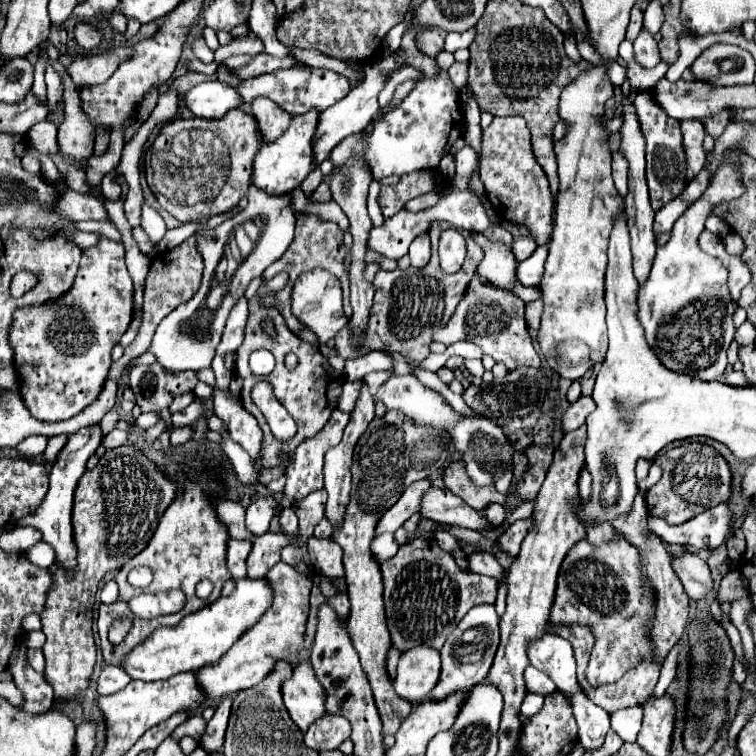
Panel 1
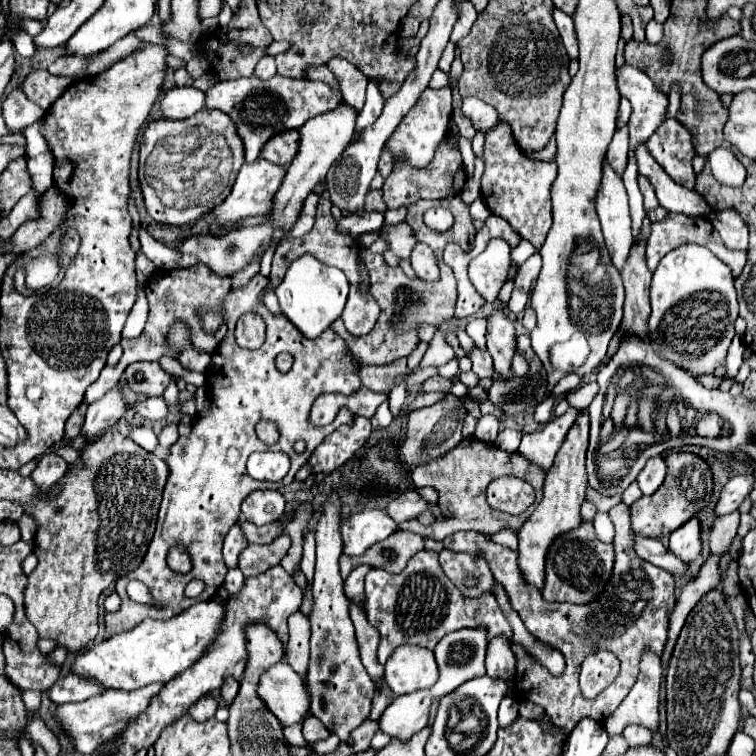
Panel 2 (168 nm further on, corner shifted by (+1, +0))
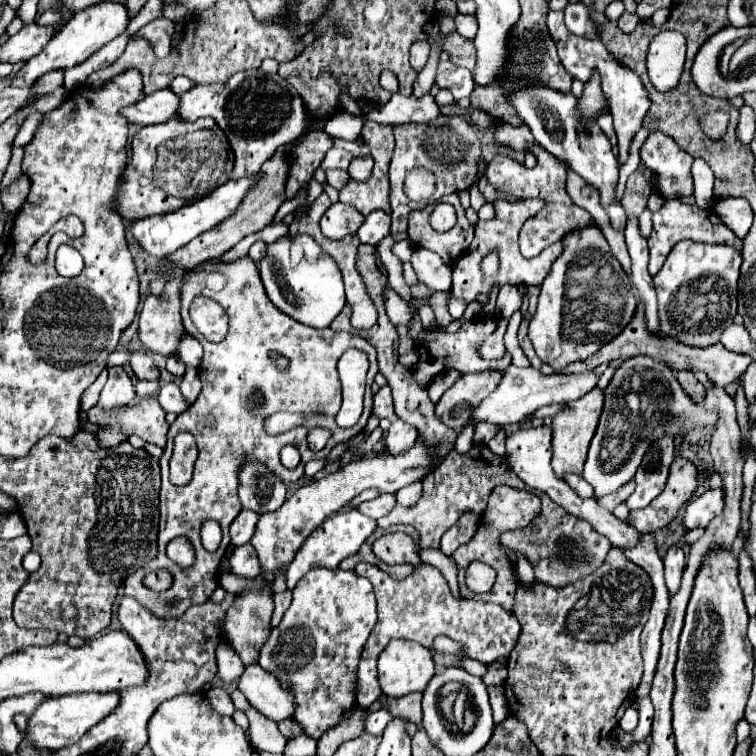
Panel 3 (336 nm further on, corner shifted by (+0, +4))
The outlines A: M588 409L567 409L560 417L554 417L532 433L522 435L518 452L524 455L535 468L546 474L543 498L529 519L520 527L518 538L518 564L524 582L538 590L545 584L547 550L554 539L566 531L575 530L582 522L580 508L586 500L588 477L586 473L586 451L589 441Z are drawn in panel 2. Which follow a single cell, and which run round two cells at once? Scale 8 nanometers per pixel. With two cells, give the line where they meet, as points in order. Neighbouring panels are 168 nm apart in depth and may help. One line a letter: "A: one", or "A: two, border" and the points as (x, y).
A: two, border (579, 410), (555, 453), (552, 466), (545, 473)

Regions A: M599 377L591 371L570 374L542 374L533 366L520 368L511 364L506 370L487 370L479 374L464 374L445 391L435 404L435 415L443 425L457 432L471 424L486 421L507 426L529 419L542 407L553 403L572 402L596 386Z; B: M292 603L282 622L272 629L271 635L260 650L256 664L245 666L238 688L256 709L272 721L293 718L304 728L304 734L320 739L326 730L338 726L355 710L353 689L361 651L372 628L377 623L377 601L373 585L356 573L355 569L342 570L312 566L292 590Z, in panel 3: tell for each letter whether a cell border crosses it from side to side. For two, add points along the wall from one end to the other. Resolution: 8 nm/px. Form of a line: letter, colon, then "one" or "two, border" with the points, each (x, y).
A: two, border (503, 371), (494, 390), (476, 407), (472, 414), (471, 423)
B: two, border (257, 664), (270, 670), (291, 687), (294, 692), (293, 717)

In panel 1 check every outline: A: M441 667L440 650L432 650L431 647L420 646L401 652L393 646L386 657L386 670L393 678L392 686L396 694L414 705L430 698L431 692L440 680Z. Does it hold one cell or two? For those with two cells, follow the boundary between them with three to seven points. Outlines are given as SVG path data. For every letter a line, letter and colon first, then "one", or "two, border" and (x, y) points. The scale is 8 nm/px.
A: two, border (402, 652), (397, 661), (394, 678)

